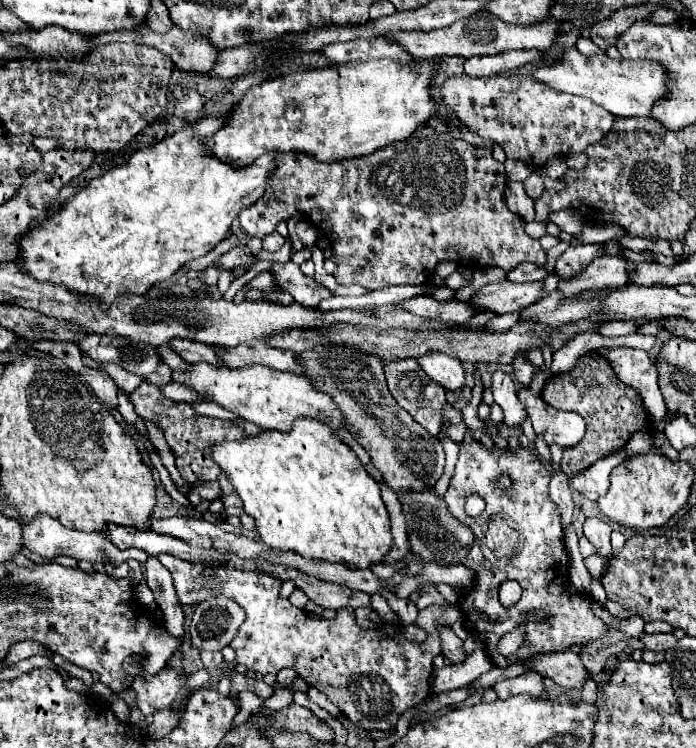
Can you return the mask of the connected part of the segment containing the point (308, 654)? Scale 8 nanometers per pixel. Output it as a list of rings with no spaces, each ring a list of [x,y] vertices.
[[[162,553],[158,559],[172,573],[182,605],[194,605],[216,595],[226,595],[244,607],[246,621],[230,643],[240,665],[246,665],[260,675],[292,667],[308,685],[322,691],[356,727],[368,731],[392,729],[406,709],[422,703],[430,695],[432,659],[440,653],[436,627],[444,623],[450,627],[460,619],[456,607],[430,605],[422,609],[414,625],[424,629],[428,639],[416,643],[406,639],[402,627],[396,623],[382,625],[382,631],[360,629],[354,609],[346,607],[338,609],[336,619],[316,619],[290,605],[290,601],[280,599],[278,589],[282,581],[264,573],[228,567],[204,569],[170,553]]]

